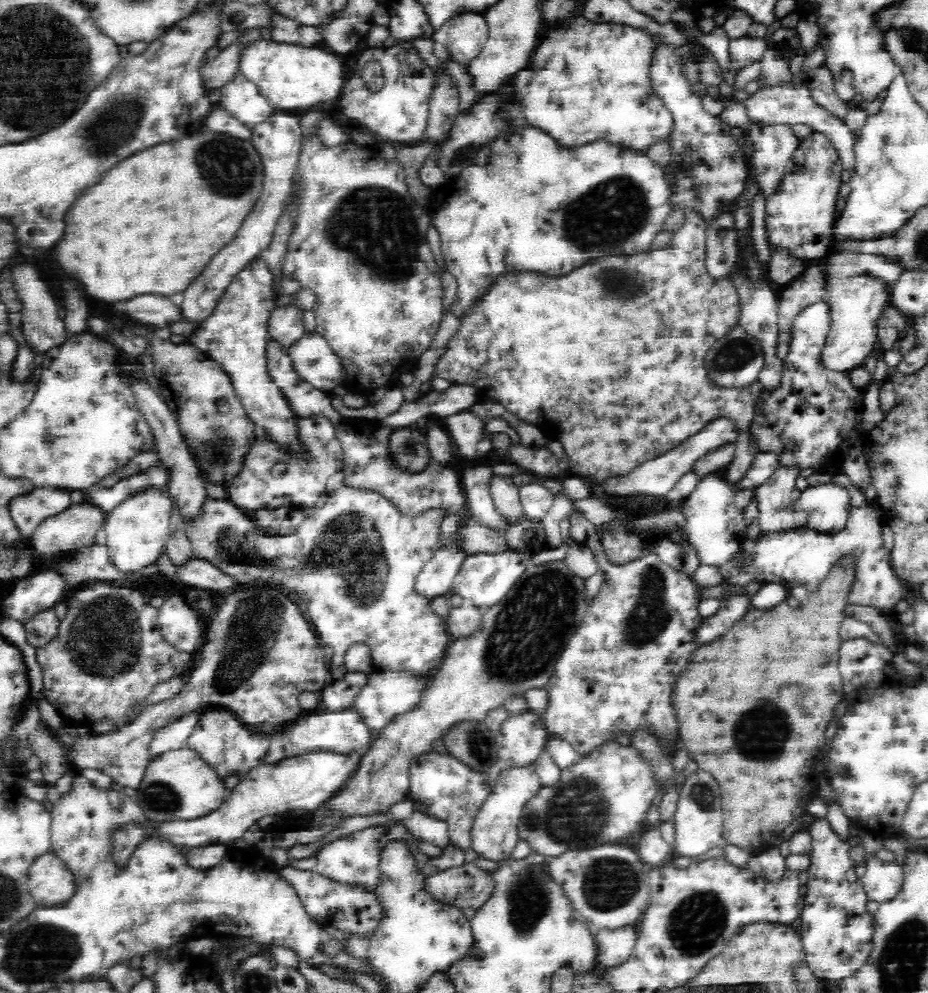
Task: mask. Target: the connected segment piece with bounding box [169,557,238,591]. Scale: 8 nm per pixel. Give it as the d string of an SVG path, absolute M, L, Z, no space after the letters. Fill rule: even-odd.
M197 557L188 560L181 566L174 567L169 574L173 576L173 580L190 586L190 588L198 586L198 588L223 591L238 585L232 577L221 572L216 566Z

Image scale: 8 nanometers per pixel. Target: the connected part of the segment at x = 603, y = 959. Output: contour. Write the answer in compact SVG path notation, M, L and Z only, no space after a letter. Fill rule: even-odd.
M634 926L615 931L599 929L594 937L598 951L597 960L606 967L616 967L628 960L636 942L636 929Z

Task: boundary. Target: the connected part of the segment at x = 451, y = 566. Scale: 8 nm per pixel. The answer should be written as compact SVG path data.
M456 547L440 548L422 571L414 576L412 593L428 603L438 596L448 597L464 558L465 555Z

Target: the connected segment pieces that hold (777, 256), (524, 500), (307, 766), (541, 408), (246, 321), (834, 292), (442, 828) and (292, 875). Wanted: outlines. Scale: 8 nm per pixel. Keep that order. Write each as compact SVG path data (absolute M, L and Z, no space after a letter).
M773 251L767 267L766 280L777 291L787 288L792 280L797 279L807 269L806 264L792 259L784 251Z
M529 478L519 488L519 500L524 516L534 521L542 520L552 507L553 493Z
M360 751L348 754L312 753L283 760L279 765L257 766L248 778L238 783L228 799L203 817L185 821L129 819L128 822L108 826L106 837L110 856L119 869L124 869L135 850L146 841L164 841L178 850L183 846L190 849L208 845L226 846L228 842L242 837L246 830L256 828L256 823L263 816L290 808L314 810L318 805L329 802L332 797L342 793L347 788L347 782L360 772L363 756Z
M688 208L686 222L680 227L676 236L667 237L658 245L646 252L638 254L600 254L588 264L572 270L572 274L550 275L535 270L504 270L489 280L486 290L481 296L472 300L469 306L460 312L460 326L447 342L444 354L441 354L434 365L432 376L450 380L454 385L466 385L476 389L481 401L498 401L518 420L528 424L564 424L572 422L572 432L568 444L572 444L569 460L569 473L582 475L594 480L604 480L610 476L618 476L630 472L634 466L642 462L658 458L669 450L682 444L687 438L698 434L711 422L724 419L732 422L739 431L749 428L754 422L756 401L765 392L761 382L750 382L746 386L720 386L714 378L710 380L706 370L706 354L718 338L722 338L730 326L739 323L738 298L732 283L726 278L716 278L705 265L705 230L706 220L699 208Z
M260 258L252 260L231 280L230 286L218 301L214 312L187 342L207 351L207 355L221 364L230 377L234 392L248 418L255 426L259 441L268 441L280 449L280 453L296 463L315 463L315 454L303 443L299 433L299 419L292 412L287 398L273 383L268 370L267 326L273 311L282 303L278 301L275 274Z
M866 277L833 280L828 286L827 300L831 321L822 350L816 356L821 372L849 373L862 367L877 344L876 318L880 308L889 303L889 290L880 281Z
M414 810L403 823L414 836L436 848L443 849L449 845L448 823L444 820Z
M291 865L278 868L278 873L291 882L312 922L321 927L333 926L344 934L368 941L381 929L385 906L376 888L368 890L359 884L347 885L345 882L331 880L327 876L311 872L309 869L298 869Z

